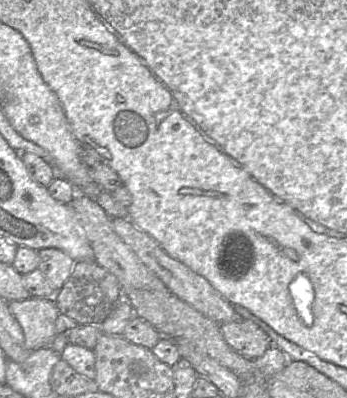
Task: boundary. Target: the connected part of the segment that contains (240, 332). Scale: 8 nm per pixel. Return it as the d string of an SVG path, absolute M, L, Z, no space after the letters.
M242 318L221 324L228 345L248 359L257 359L272 345L269 335L256 323Z

